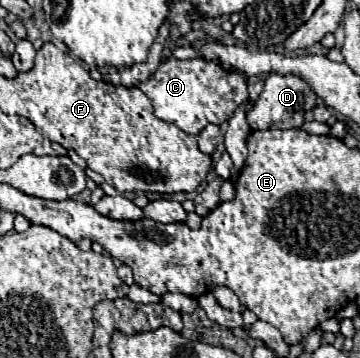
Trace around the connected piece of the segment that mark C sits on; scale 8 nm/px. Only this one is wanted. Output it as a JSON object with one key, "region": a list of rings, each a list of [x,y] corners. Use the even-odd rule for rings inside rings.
{"region":[[[170,58],[160,64],[156,74],[140,84],[140,90],[152,100],[154,114],[178,126],[186,134],[198,136],[206,124],[222,124],[230,120],[238,106],[250,110],[254,104],[248,98],[246,78],[238,76],[238,72],[226,72],[218,64],[196,58],[196,60],[176,60]]]}

